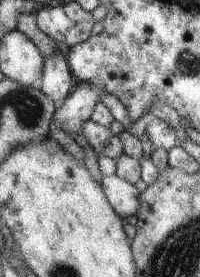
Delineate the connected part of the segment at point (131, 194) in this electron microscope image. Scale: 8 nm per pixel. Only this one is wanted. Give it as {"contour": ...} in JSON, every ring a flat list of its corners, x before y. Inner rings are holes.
{"contour":[[116,174,103,176,100,183,105,188,105,194,118,215,122,215,124,219,137,215,140,207,140,193,133,183,128,183,126,179,120,179]]}

